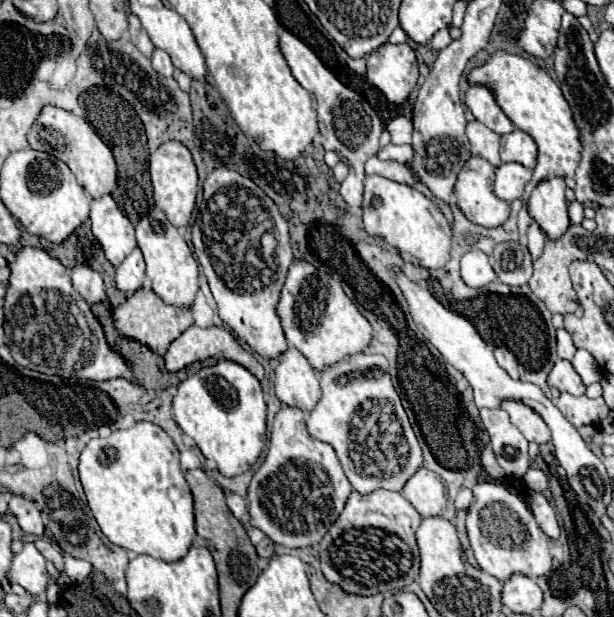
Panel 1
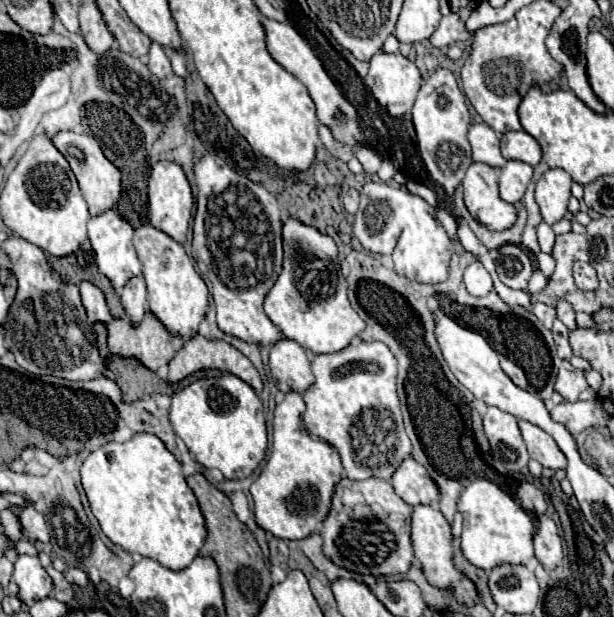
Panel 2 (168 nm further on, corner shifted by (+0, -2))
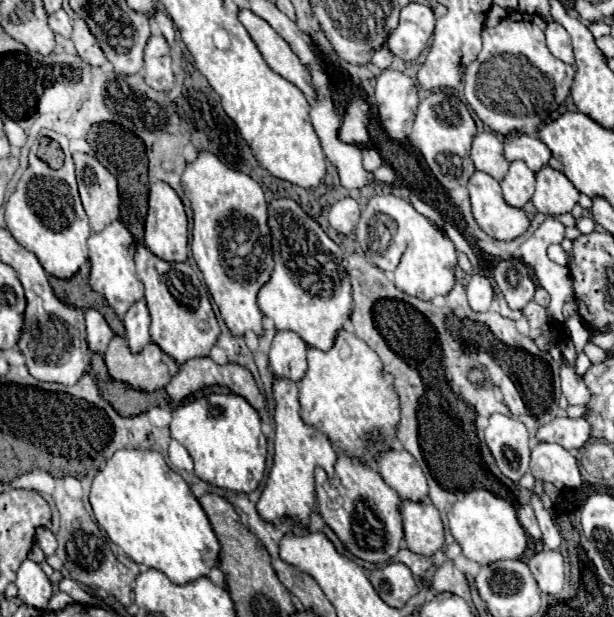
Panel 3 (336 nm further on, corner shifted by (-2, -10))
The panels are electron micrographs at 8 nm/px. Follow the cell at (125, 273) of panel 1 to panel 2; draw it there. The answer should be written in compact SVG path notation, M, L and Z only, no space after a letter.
M132 278L122 294L120 294L120 300L122 300L122 306L128 314L128 318L132 320L134 326L138 326L144 318L144 314L148 312L148 302L146 302L146 284L144 284L144 278Z

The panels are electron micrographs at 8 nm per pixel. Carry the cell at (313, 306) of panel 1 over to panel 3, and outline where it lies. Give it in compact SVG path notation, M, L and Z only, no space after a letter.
M280 198L268 204L270 210L270 232L272 232L272 248L274 248L274 272L272 280L258 292L258 306L264 316L274 320L276 330L290 330L296 332L310 348L318 348L322 352L330 350L336 342L338 332L352 316L352 288L346 270L342 268L344 252L336 242L332 242L324 230L314 222L294 200Z

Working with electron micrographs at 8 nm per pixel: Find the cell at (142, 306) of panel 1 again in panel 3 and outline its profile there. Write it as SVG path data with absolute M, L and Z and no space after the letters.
M124 336L112 338L112 342L108 344L108 350L104 354L104 360L106 360L108 372L114 380L124 380L126 384L132 384L132 388L140 388L146 392L154 392L154 390L164 388L180 368L178 362L172 356L168 356L166 352L162 352L162 348L154 342L150 342L142 352L132 354L128 348L128 340Z

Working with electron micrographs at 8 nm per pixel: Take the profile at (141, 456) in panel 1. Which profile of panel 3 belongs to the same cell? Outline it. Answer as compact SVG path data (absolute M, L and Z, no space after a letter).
M132 448L132 450L114 452L114 456L106 462L106 468L94 476L90 490L90 504L98 526L106 530L108 538L117 546L114 550L118 551L113 551L113 554L134 574L139 575L138 564L146 564L148 568L156 568L164 572L174 584L188 584L200 576L208 576L210 570L216 566L216 556L220 552L220 546L216 544L214 530L202 506L198 504L196 496L192 494L184 478L178 472L170 470L164 456L156 450Z

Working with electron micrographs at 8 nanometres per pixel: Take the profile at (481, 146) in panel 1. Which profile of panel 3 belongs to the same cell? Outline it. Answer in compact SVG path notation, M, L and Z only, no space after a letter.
M480 132L474 136L472 142L472 162L476 170L490 174L496 180L502 180L508 172L508 162L504 158L502 142L496 138L494 132Z

